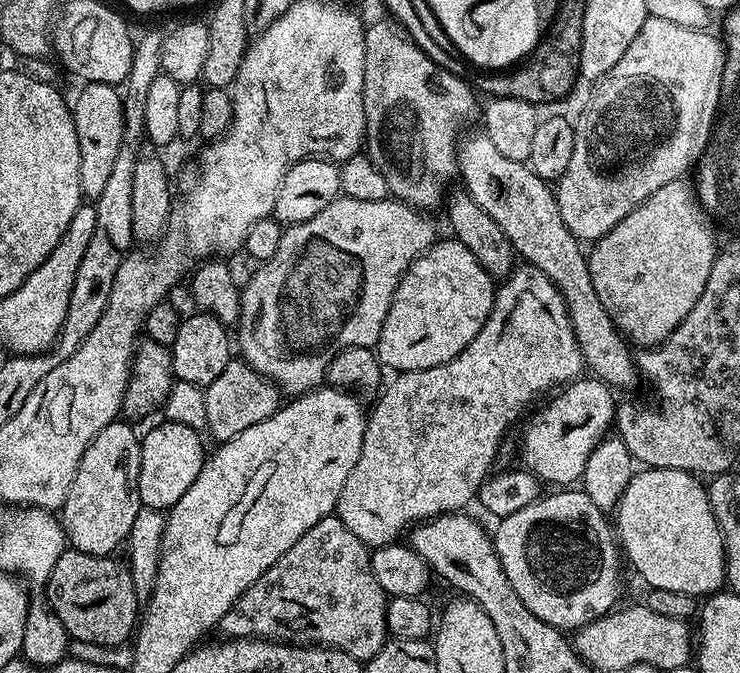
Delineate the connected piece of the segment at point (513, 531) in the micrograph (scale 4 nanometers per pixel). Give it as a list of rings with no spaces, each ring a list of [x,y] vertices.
[[[556,490],[553,492],[556,492],[553,496],[544,494],[530,506],[522,506],[522,510],[518,510],[518,514],[503,517],[499,521],[500,529],[494,532],[494,543],[498,558],[502,562],[502,570],[506,570],[506,578],[510,578],[510,586],[514,586],[518,598],[522,598],[522,602],[527,608],[538,618],[542,618],[542,622],[546,622],[550,626],[561,630],[569,630],[568,628],[579,630],[585,624],[607,616],[609,612],[617,607],[616,599],[620,596],[620,560],[622,564],[622,552],[618,547],[618,541],[614,535],[614,528],[609,517],[601,508],[594,506],[592,499],[583,490]]]

